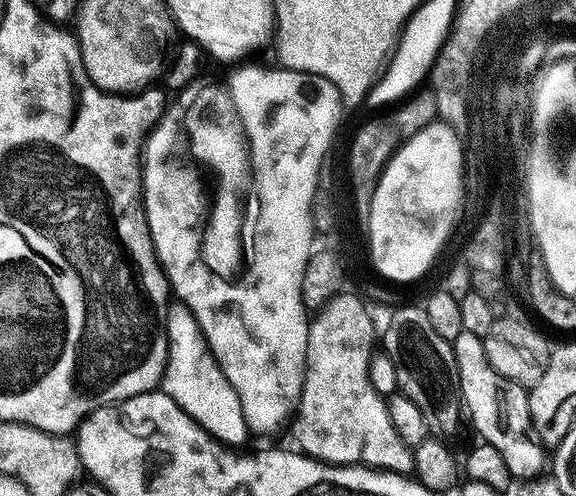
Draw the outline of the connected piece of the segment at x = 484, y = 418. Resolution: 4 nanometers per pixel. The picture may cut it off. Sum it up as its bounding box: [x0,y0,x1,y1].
[451,332,547,478]

